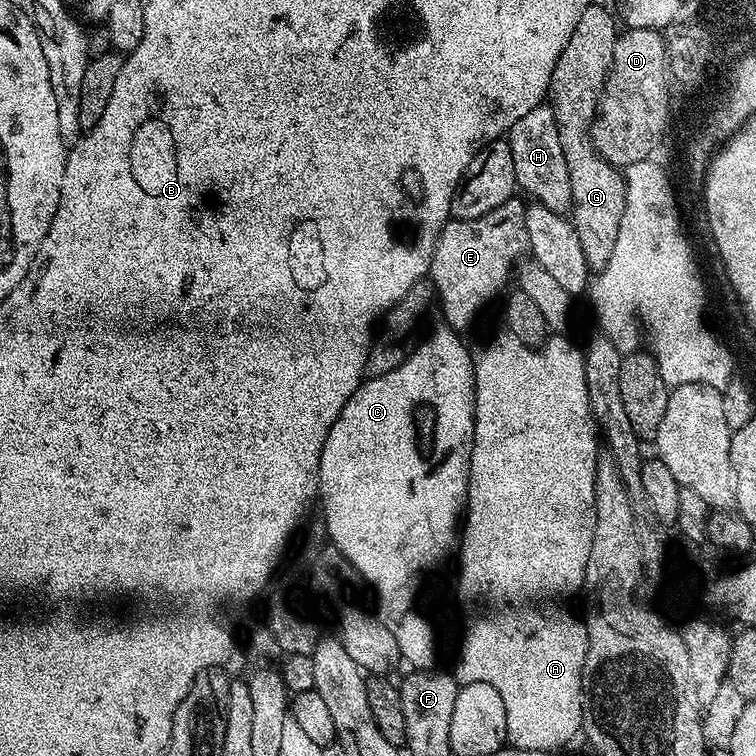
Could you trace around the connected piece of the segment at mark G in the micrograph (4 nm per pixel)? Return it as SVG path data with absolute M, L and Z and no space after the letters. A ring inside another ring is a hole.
M594 2L582 10L582 18L578 18L578 26L574 26L574 34L570 34L570 42L562 46L562 54L558 54L558 62L554 62L554 74L548 83L550 107L556 116L570 174L572 229L578 234L584 263L589 269L594 268L592 270L601 270L608 265L624 209L623 175L596 155L590 135L592 121L596 118L596 107L604 94L604 83L612 65L618 35L616 22L618 26L617 17L612 12L608 13L600 2Z

